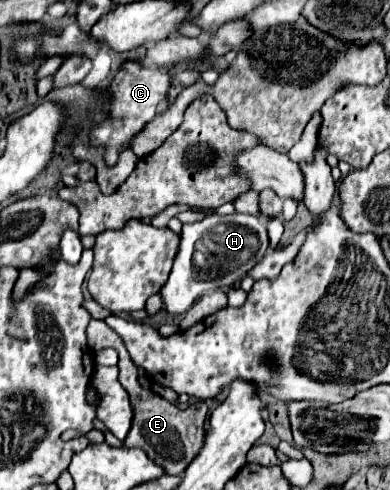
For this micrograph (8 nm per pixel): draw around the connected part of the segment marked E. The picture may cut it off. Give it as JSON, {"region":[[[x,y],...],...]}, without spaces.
{"region":[[[92,320],[86,334],[88,334],[90,346],[110,346],[120,354],[120,360],[118,360],[120,376],[118,376],[118,380],[124,386],[124,390],[130,394],[130,406],[134,410],[132,428],[130,428],[130,432],[124,440],[124,446],[142,448],[146,452],[146,456],[150,456],[150,460],[154,460],[158,466],[162,466],[164,472],[168,472],[168,474],[182,474],[188,468],[188,464],[194,460],[194,456],[200,454],[200,448],[204,446],[204,438],[206,438],[204,422],[206,422],[206,416],[208,416],[206,402],[198,400],[198,402],[190,404],[186,410],[182,410],[182,408],[170,404],[168,400],[164,400],[162,396],[154,394],[152,390],[146,390],[138,382],[138,368],[130,360],[126,346],[122,344],[118,334],[106,322]]]}

